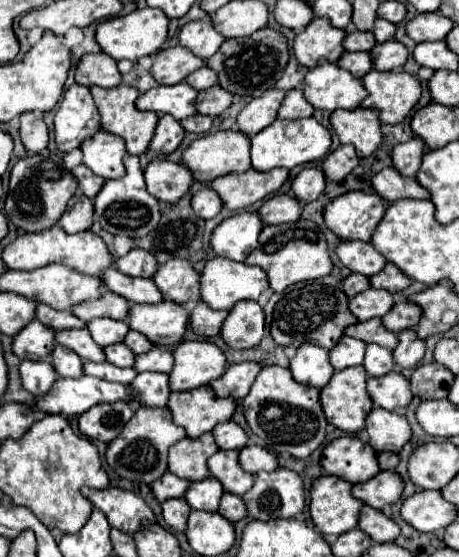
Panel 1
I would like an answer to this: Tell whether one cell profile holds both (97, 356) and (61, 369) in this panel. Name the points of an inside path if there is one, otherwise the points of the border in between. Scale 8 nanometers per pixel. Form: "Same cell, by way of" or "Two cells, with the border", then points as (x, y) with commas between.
Two cells, with the border (55, 345), (66, 346), (67, 349), (73, 350), (81, 359), (83, 359), (83, 361)

